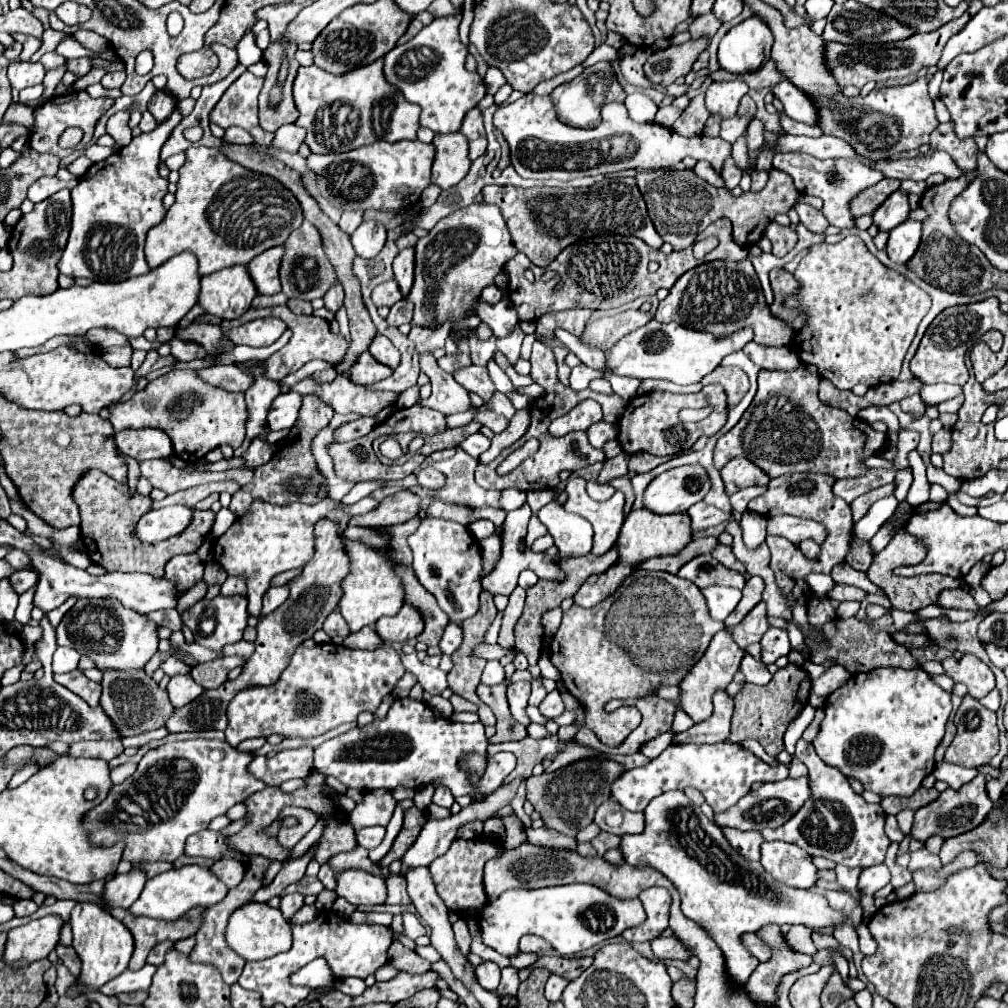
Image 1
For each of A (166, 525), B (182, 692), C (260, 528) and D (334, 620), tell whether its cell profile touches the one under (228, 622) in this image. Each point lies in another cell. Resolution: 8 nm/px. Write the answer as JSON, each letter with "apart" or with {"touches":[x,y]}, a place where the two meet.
{"A":"apart","B":"apart","C":{"touches":[247,605]},"D":"apart"}

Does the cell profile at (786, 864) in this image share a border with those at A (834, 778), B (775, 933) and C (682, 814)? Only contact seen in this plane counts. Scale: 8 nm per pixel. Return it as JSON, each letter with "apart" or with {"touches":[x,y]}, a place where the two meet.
{"A":{"touches":[792,843]},"B":"apart","C":{"touches":[778,880]}}

